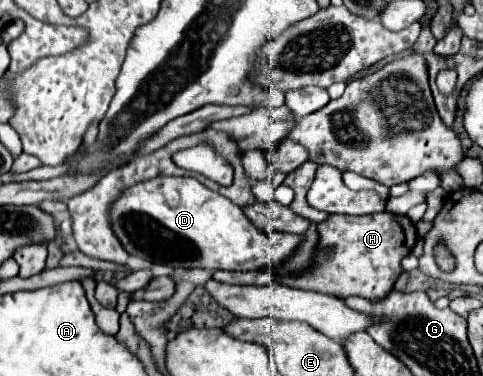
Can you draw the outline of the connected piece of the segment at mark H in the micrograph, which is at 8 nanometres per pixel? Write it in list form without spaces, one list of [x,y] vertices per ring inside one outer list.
[[[374,213],[374,215],[330,215],[318,225],[320,245],[314,257],[314,267],[300,277],[278,279],[292,287],[318,289],[336,297],[360,295],[370,301],[384,297],[402,273],[400,261],[416,243],[416,229],[404,215]]]

